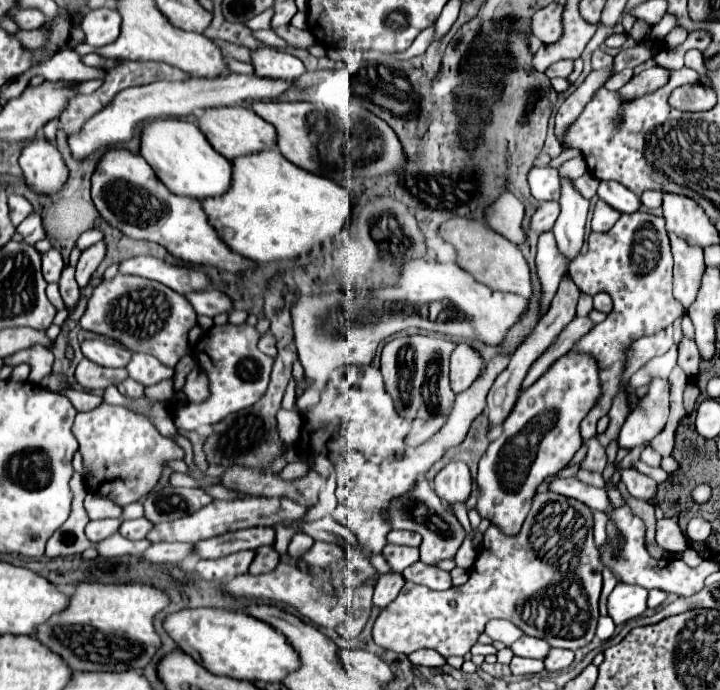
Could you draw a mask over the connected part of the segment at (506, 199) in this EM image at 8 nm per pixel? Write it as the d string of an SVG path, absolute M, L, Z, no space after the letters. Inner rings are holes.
M502 193L500 199L486 207L484 219L490 229L504 235L508 241L516 245L524 241L524 205L512 193Z

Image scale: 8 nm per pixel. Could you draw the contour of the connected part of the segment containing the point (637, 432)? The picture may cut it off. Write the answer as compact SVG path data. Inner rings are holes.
M654 379L648 383L648 395L642 401L640 409L632 411L628 421L624 423L618 447L620 449L632 449L634 445L640 445L642 441L652 441L666 425L668 421L668 381Z

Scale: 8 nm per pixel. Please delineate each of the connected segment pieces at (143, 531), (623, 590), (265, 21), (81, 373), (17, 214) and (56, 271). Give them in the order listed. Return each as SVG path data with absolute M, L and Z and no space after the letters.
M140 517L140 519L132 519L132 521L124 521L120 527L120 535L130 541L138 541L138 539L144 539L150 529L152 529L152 523L148 519Z
M620 581L608 597L608 615L616 625L622 625L634 617L640 617L646 611L648 591L638 585Z
M270 7L270 9L266 9L264 13L260 13L260 15L256 15L254 19L250 19L246 25L250 27L250 29L270 29L270 21L272 21L272 15L274 15L274 9Z
M82 359L76 367L76 379L82 387L90 391L104 391L110 385L118 385L124 379L128 379L126 369L110 369L110 367L100 367L88 359Z
M12 193L8 199L8 205L10 205L10 219L12 219L14 227L18 227L32 213L32 205L22 195Z
M50 249L48 253L42 255L42 275L48 283L58 283L62 269L64 269L64 261L58 249Z

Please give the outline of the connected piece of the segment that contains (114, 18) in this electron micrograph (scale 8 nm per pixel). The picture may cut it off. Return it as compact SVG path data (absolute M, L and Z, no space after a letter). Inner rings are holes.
M100 7L94 11L88 11L82 21L82 31L86 35L86 43L92 47L102 47L118 39L120 31L120 15L114 9Z

